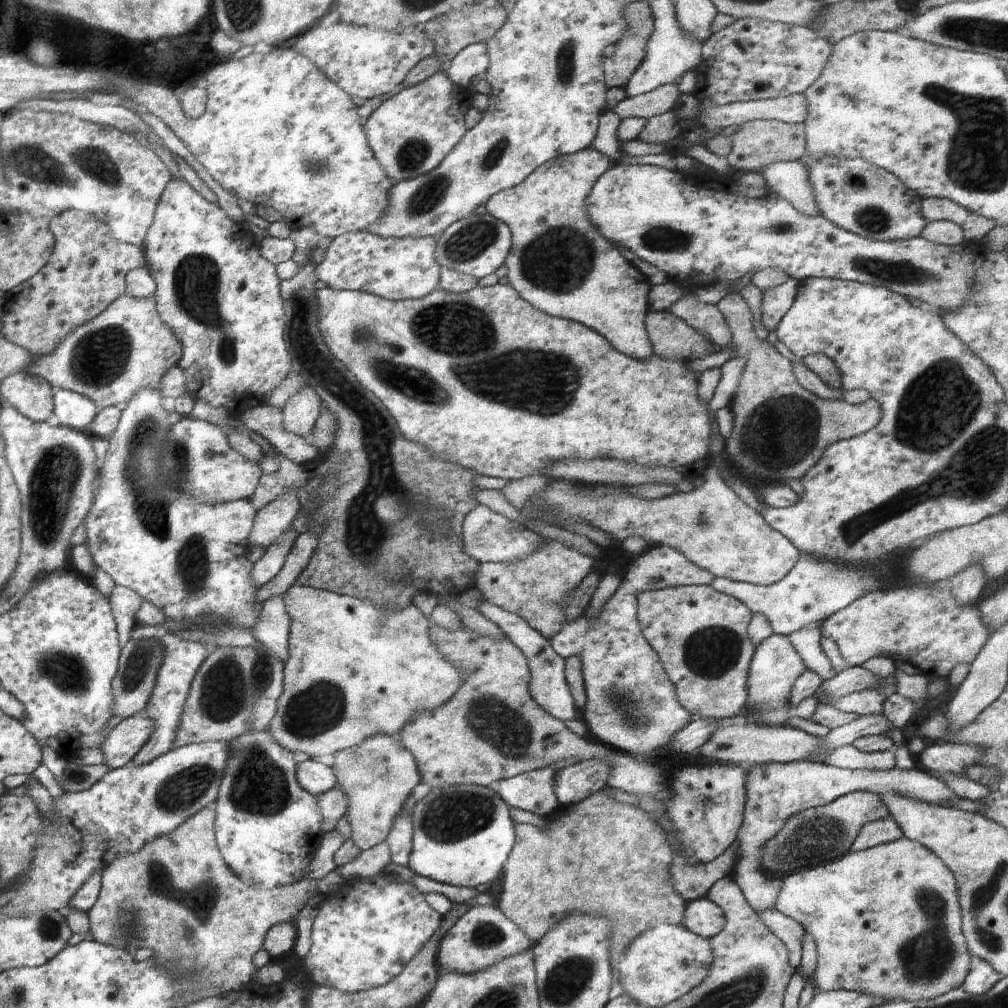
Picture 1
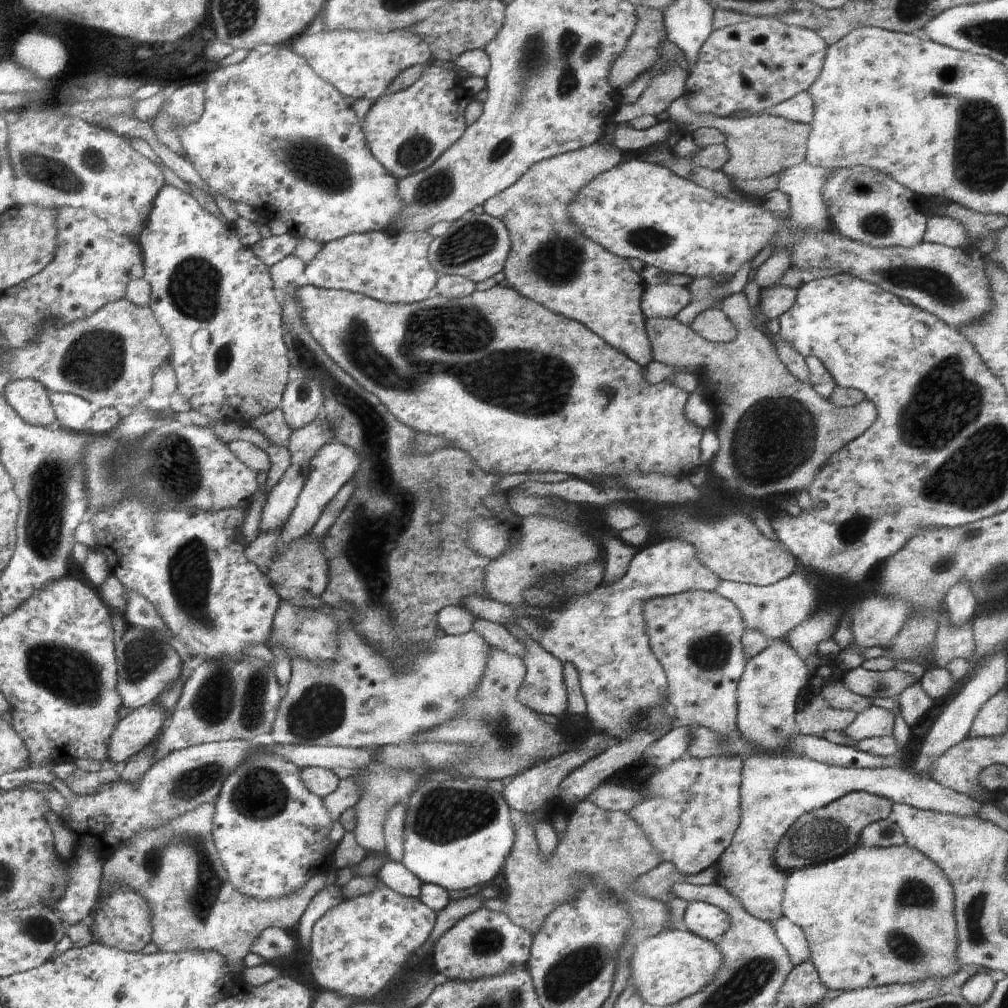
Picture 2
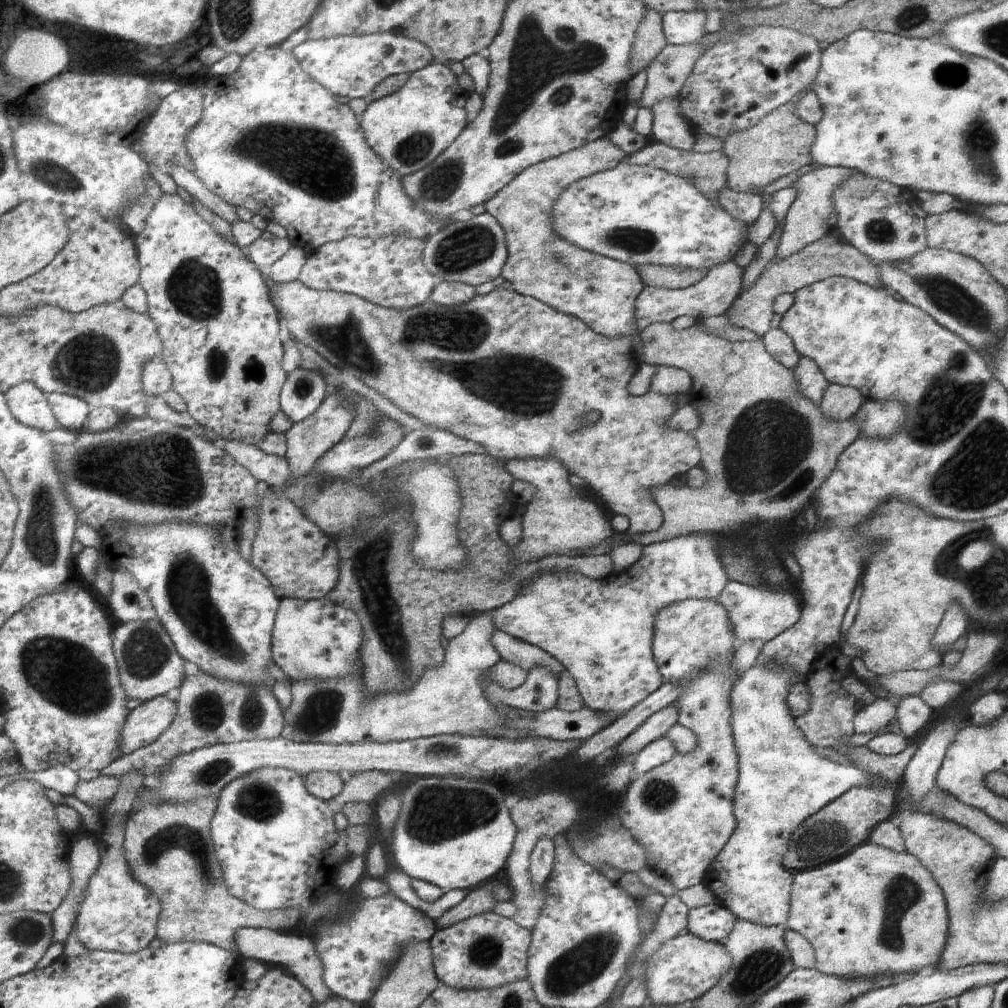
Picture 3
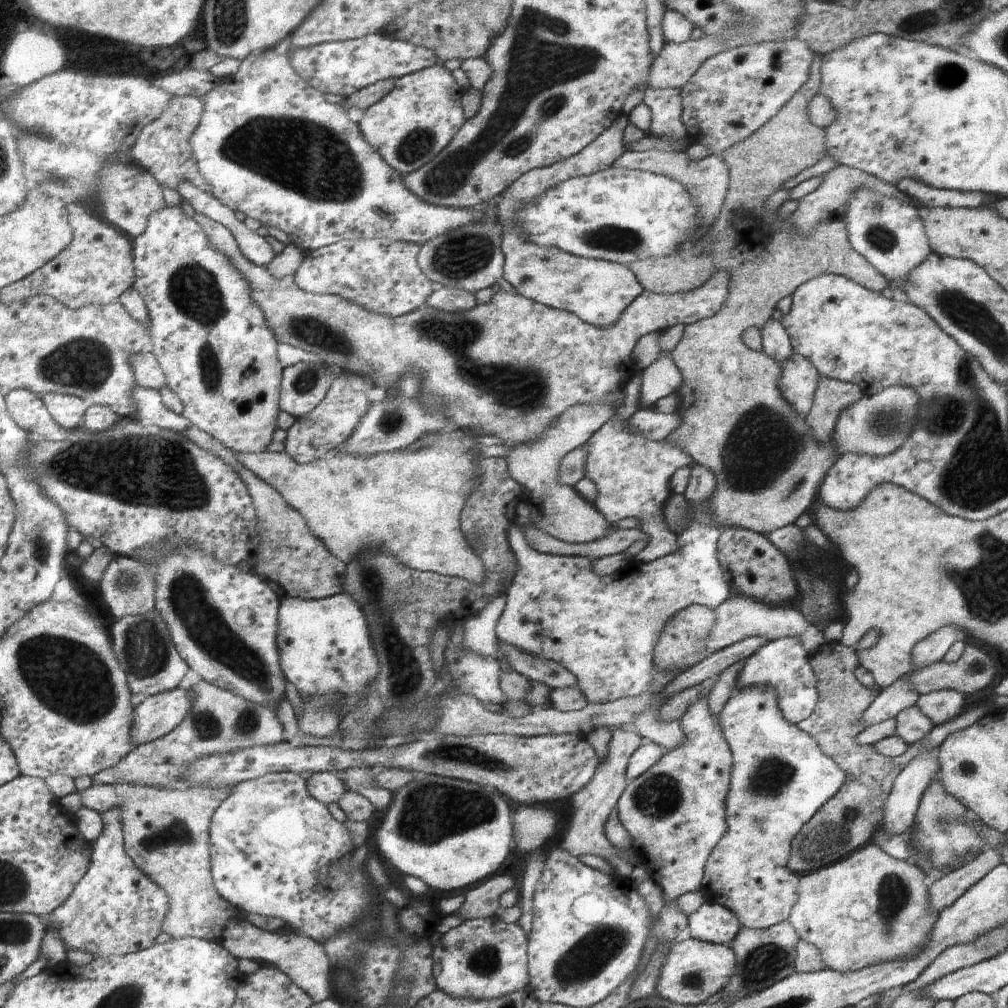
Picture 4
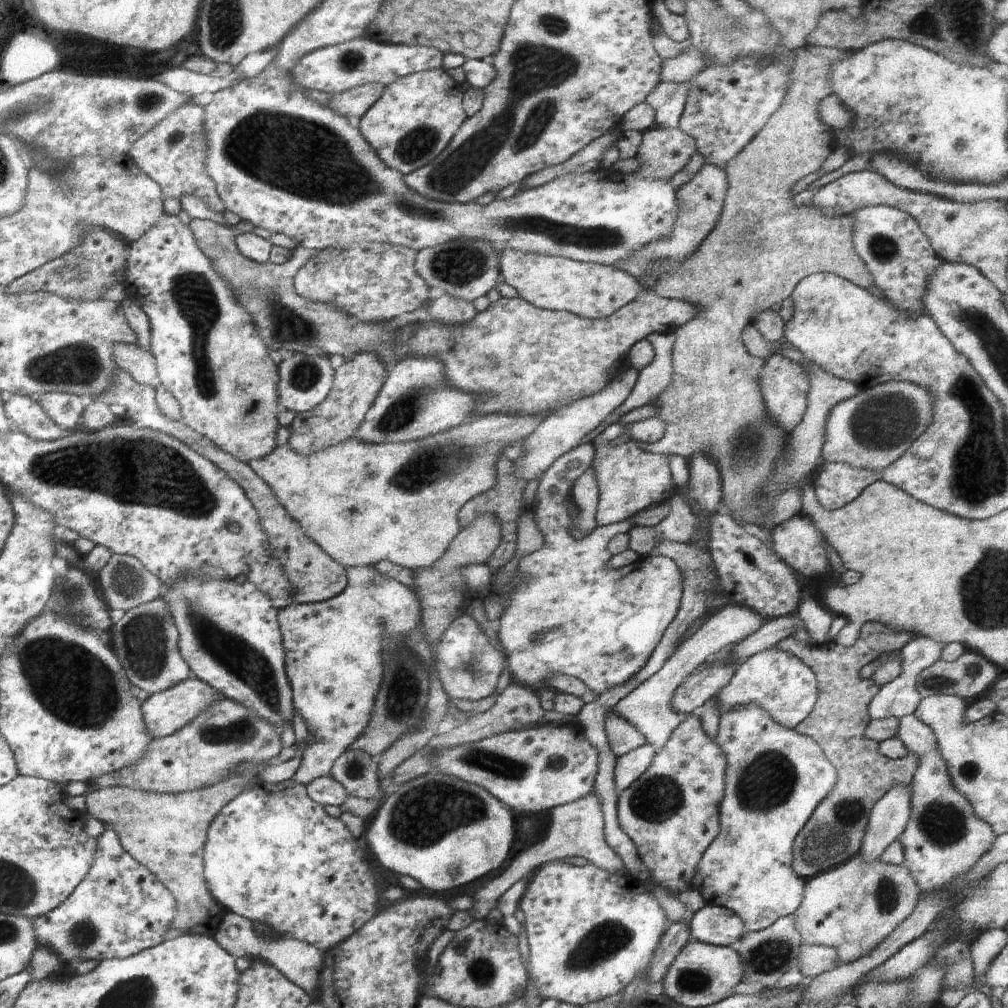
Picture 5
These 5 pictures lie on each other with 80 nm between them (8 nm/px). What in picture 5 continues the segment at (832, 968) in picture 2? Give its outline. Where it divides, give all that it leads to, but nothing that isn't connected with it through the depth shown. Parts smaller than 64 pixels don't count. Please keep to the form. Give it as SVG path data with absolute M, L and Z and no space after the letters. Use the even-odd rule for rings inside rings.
M859 854L840 866L814 875L805 881L802 904L794 913L795 925L804 944L826 945L836 950L838 964L852 962L880 944L905 918L908 918L920 893L906 865L894 866L878 860L868 865Z

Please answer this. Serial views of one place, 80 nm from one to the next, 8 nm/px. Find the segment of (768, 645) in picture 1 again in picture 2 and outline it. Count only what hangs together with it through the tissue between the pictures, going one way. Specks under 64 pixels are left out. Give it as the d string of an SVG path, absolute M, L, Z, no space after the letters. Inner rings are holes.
M780 639L772 640L772 644L759 655L750 659L745 666L744 676L737 686L737 730L751 747L756 750L753 755L744 758L744 769L741 772L742 783L742 830L738 830L738 838L734 846L726 849L722 862L717 862L717 873L712 883L719 884L741 902L748 914L773 924L783 918L783 896L788 873L780 870L775 862L775 853L786 831L804 814L811 810L825 807L838 800L841 796L854 791L864 791L892 799L894 803L913 806L923 811L934 811L945 815L959 817L976 817L982 804L968 795L943 787L934 779L923 779L913 769L895 767L893 763L882 767L858 768L839 767L814 761L802 756L792 747L799 734L795 714L798 711L798 701L802 686L810 676L806 663L794 654L794 651Z

